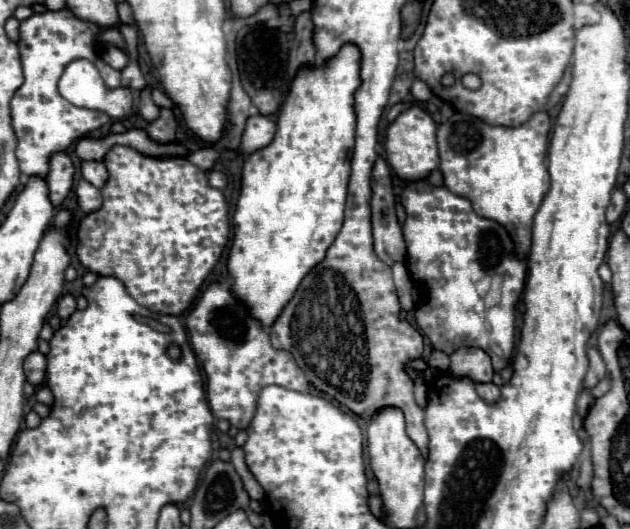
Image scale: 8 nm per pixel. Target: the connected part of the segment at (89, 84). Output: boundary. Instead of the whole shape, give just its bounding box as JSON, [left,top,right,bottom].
[59,59,131,119]

